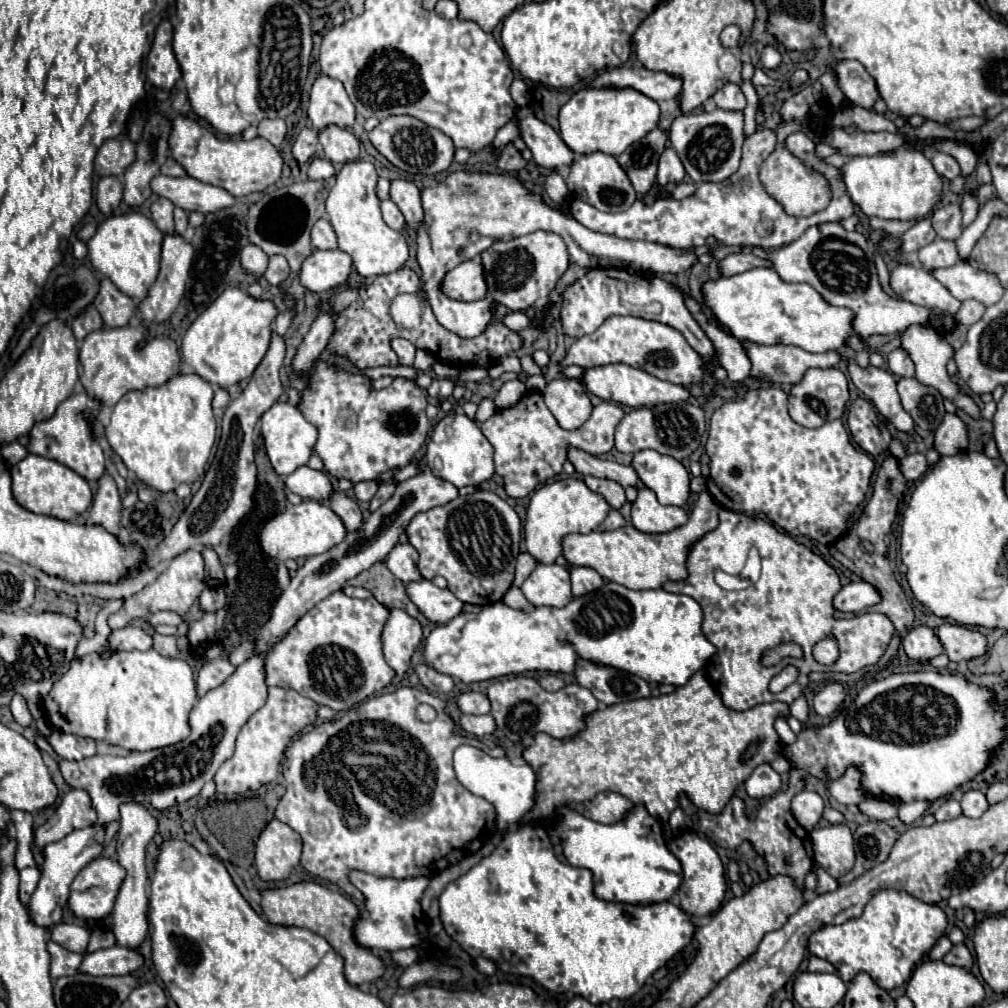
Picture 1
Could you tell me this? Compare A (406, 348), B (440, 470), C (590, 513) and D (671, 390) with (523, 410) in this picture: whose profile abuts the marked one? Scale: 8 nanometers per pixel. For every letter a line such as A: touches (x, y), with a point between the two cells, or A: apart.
A: apart
B: touches (490, 445)
C: touches (539, 486)
D: touches (612, 401)

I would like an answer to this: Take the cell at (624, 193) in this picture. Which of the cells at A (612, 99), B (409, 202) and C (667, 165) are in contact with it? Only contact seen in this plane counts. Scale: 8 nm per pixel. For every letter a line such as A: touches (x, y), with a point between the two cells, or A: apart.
A: touches (597, 151)
B: apart
C: apart

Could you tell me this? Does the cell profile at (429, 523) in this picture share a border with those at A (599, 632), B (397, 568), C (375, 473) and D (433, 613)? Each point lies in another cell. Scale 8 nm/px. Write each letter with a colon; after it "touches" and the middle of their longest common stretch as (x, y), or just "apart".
A: touches (492, 603)
B: touches (418, 556)
C: apart
D: touches (455, 595)

